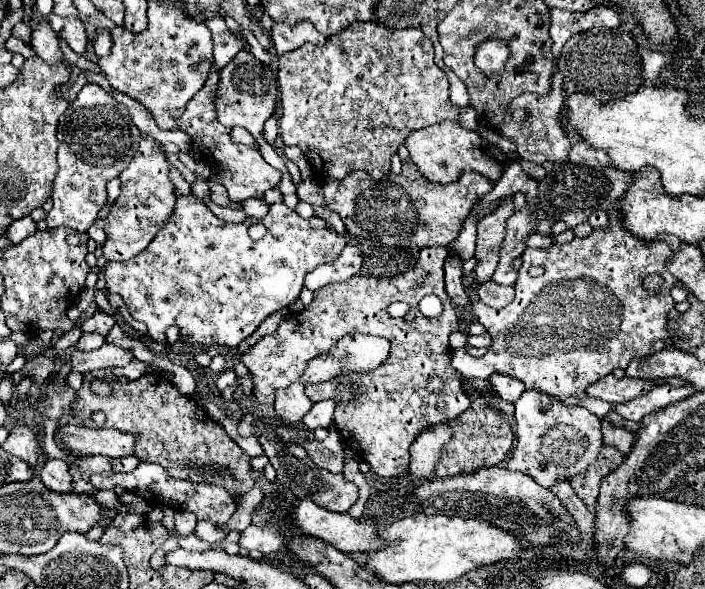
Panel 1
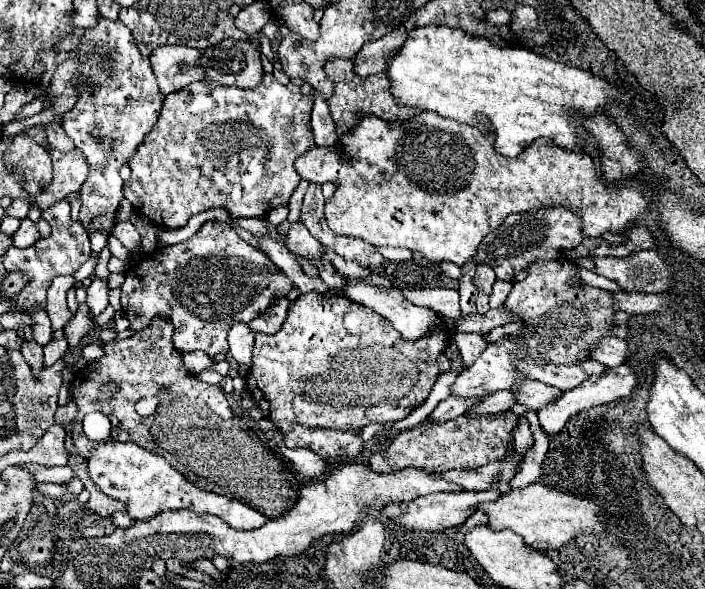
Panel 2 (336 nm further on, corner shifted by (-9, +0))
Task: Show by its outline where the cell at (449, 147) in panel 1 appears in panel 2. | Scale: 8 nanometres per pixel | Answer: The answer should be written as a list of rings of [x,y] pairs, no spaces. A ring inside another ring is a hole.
[[[423,111],[407,121],[395,121],[395,123],[387,123],[379,117],[363,117],[363,121],[359,121],[359,125],[355,125],[355,129],[351,129],[351,133],[345,133],[339,137],[339,143],[333,145],[333,147],[315,147],[311,151],[307,151],[305,155],[301,155],[297,161],[295,161],[295,169],[299,173],[301,179],[305,181],[313,181],[313,183],[325,183],[325,181],[331,181],[337,185],[331,201],[325,201],[325,221],[327,225],[333,229],[333,233],[337,235],[349,235],[349,237],[359,237],[363,241],[369,241],[371,245],[385,245],[385,247],[407,247],[411,251],[419,251],[423,253],[423,257],[427,257],[429,261],[433,263],[441,263],[441,261],[451,261],[455,265],[465,265],[477,251],[479,243],[485,239],[485,235],[489,235],[493,229],[497,229],[507,215],[511,213],[527,213],[531,209],[543,209],[543,207],[567,207],[571,213],[575,213],[577,217],[581,217],[581,229],[585,235],[589,237],[601,237],[603,233],[621,233],[625,231],[629,225],[633,225],[633,221],[647,211],[647,199],[643,197],[641,193],[641,187],[637,183],[631,183],[629,187],[627,185],[607,185],[603,183],[597,173],[595,173],[595,167],[593,167],[593,161],[589,155],[585,153],[577,153],[577,151],[567,151],[563,147],[557,147],[553,145],[553,141],[550,139],[539,138],[535,140],[525,151],[523,155],[517,155],[517,157],[503,157],[499,155],[495,149],[493,149],[493,143],[491,143],[491,137],[485,137],[477,127],[471,127],[471,125],[465,125],[465,123],[459,123],[459,121],[453,121],[453,119],[443,119],[441,115],[433,113],[433,111]]]

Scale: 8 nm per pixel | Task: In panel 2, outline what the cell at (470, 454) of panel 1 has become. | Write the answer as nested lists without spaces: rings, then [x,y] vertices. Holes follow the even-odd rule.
[[[515,413],[479,415],[479,417],[457,417],[447,423],[421,423],[409,431],[397,433],[389,447],[369,457],[369,467],[375,471],[399,471],[415,467],[423,471],[451,471],[451,469],[477,469],[491,461],[501,461],[511,445],[511,431],[515,429]]]

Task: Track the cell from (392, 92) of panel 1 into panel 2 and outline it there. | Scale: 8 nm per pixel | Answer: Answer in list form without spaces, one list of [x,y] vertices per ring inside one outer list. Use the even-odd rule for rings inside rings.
[[[333,59],[333,61],[327,63],[325,73],[329,75],[329,79],[335,85],[335,91],[333,91],[331,99],[327,101],[327,105],[331,109],[331,117],[333,117],[333,121],[337,125],[339,135],[347,133],[365,115],[377,115],[377,117],[381,117],[385,121],[403,121],[407,117],[413,117],[413,115],[421,113],[415,107],[401,107],[395,101],[395,97],[391,95],[391,89],[389,89],[387,73],[377,73],[377,75],[371,75],[367,79],[361,79],[353,71],[353,59],[349,59],[349,61],[347,59]]]

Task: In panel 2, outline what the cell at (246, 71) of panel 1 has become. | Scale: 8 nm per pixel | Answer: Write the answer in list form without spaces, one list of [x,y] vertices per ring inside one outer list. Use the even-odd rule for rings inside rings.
[[[221,41],[203,51],[203,61],[207,61],[205,81],[253,89],[263,79],[261,53],[251,41]]]

